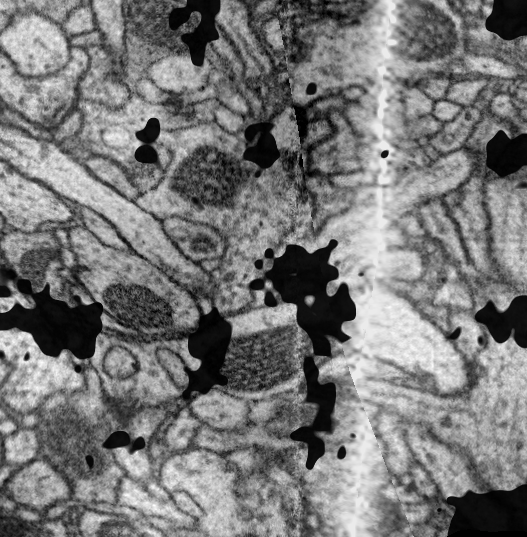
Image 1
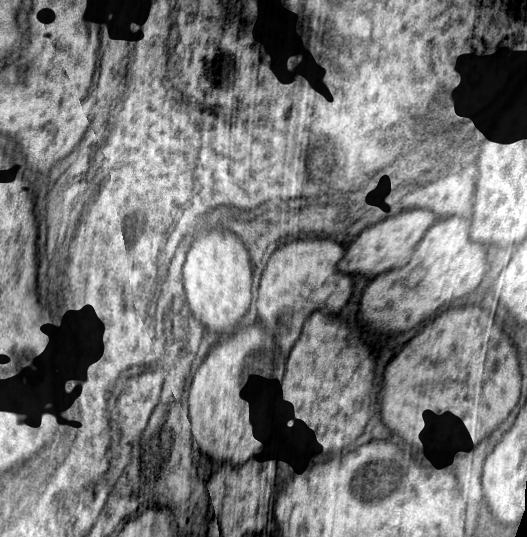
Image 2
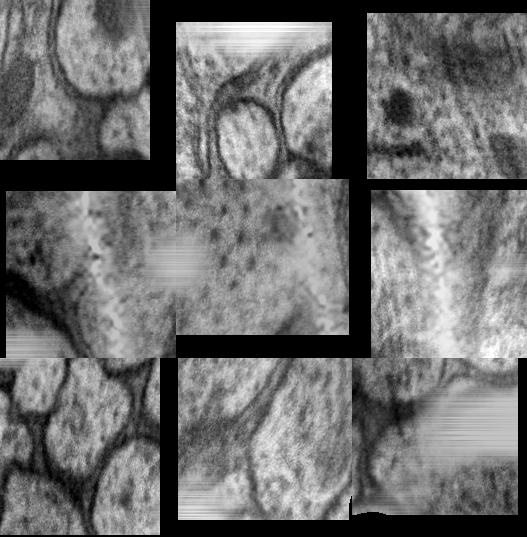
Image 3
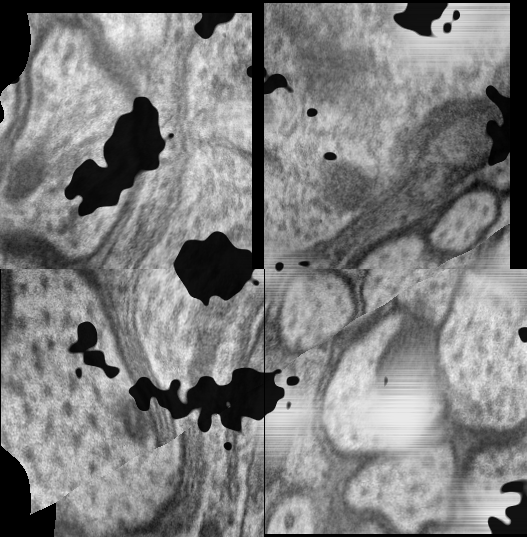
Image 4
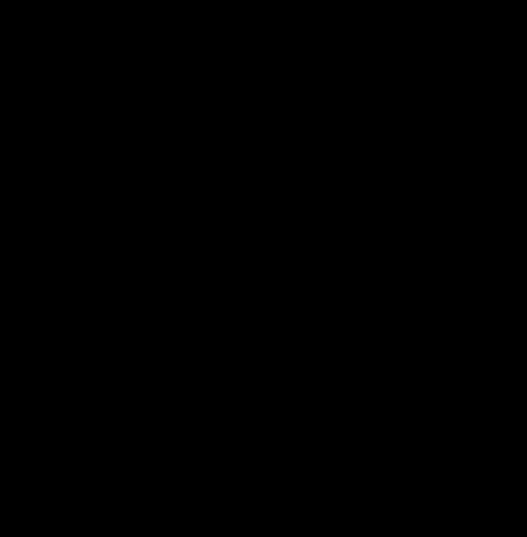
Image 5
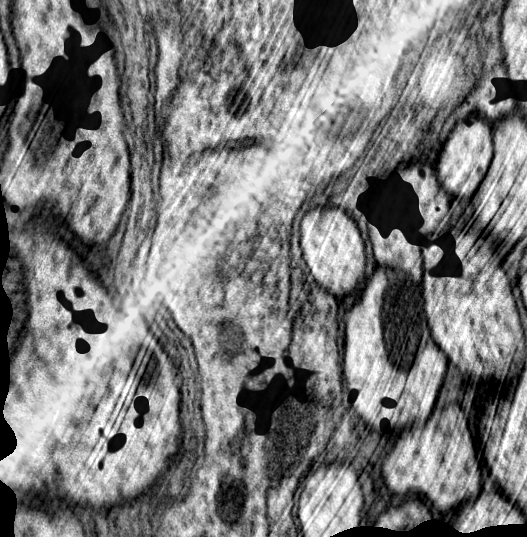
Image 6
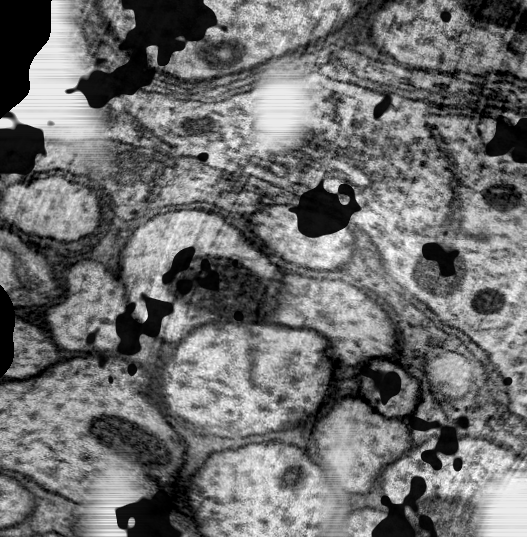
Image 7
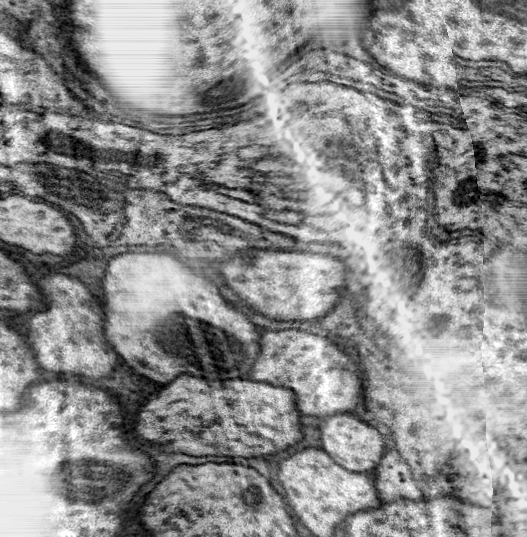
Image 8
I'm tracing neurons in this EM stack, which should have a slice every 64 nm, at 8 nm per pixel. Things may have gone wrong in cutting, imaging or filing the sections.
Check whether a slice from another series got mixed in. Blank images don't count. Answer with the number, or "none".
1

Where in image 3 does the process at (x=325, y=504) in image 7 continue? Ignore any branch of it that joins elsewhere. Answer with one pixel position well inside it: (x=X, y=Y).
(x=140, y=507)

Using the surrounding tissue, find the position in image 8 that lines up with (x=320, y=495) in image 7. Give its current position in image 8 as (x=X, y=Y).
(x=277, y=523)

